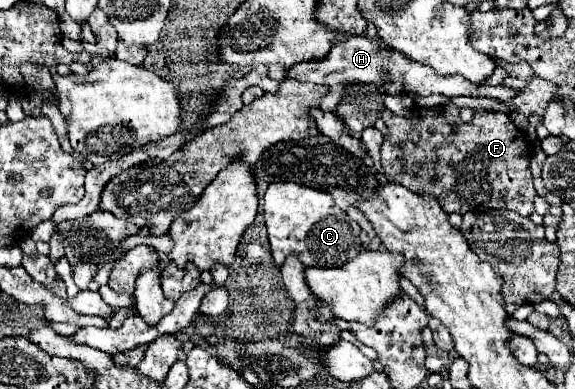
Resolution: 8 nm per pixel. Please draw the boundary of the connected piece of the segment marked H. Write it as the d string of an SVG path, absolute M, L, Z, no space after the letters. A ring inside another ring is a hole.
M365 35L349 37L347 41L341 43L341 49L337 49L337 45L333 45L329 55L323 61L297 63L297 65L289 67L289 71L285 71L285 73L289 79L329 87L329 95L325 95L325 99L321 99L321 111L333 111L335 105L341 101L345 87L353 81L369 83L375 87L385 87L385 83L379 81L385 73L389 73L391 79L401 79L405 85L405 93L417 93L417 95L435 95L437 93L437 95L445 95L445 97L491 97L491 99L499 99L499 101L507 101L513 95L519 95L517 89L509 89L505 85L499 85L499 87L479 85L477 87L475 83L469 83L461 75L447 75L447 77L437 75L433 69L429 69L421 63L413 63L411 59L403 57L401 53L397 53L393 49L381 49L381 43L377 39L367 39Z

